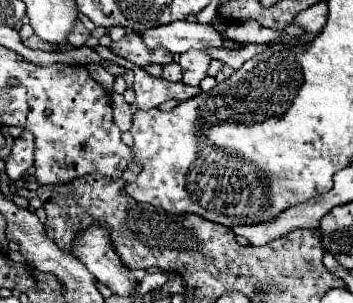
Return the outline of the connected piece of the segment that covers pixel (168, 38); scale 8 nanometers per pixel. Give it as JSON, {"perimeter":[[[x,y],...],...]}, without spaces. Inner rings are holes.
{"perimeter":[[[178,20],[174,24],[164,24],[162,28],[150,28],[150,32],[142,32],[142,42],[148,48],[166,48],[172,54],[182,54],[190,48],[240,48],[232,40],[224,40],[220,32],[216,32],[214,26],[204,26],[198,22]]]}

